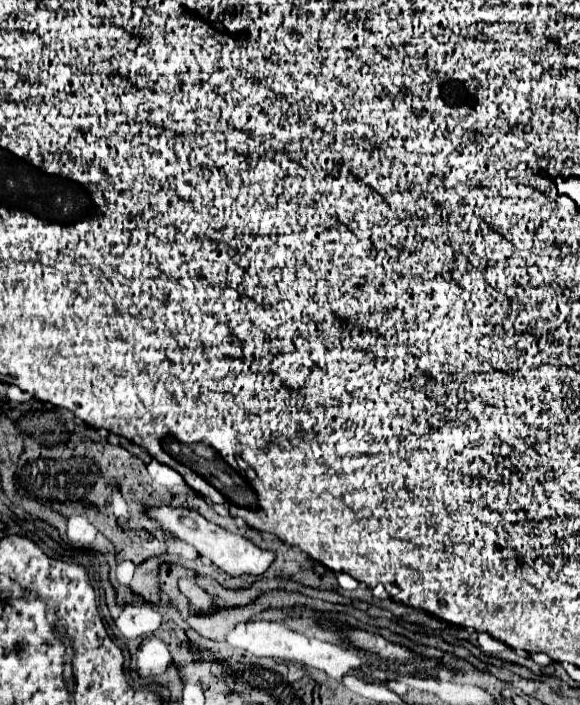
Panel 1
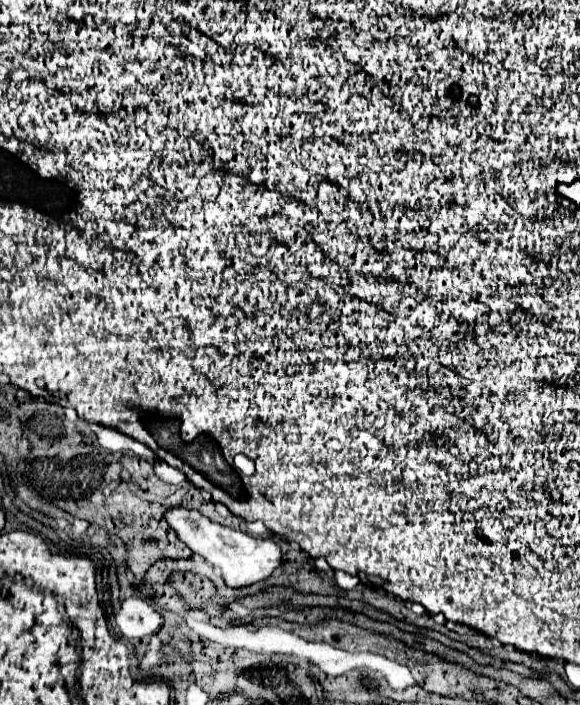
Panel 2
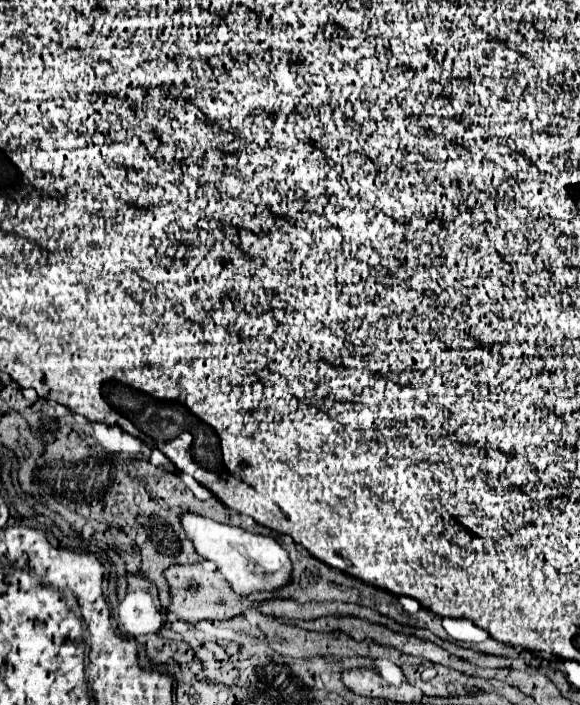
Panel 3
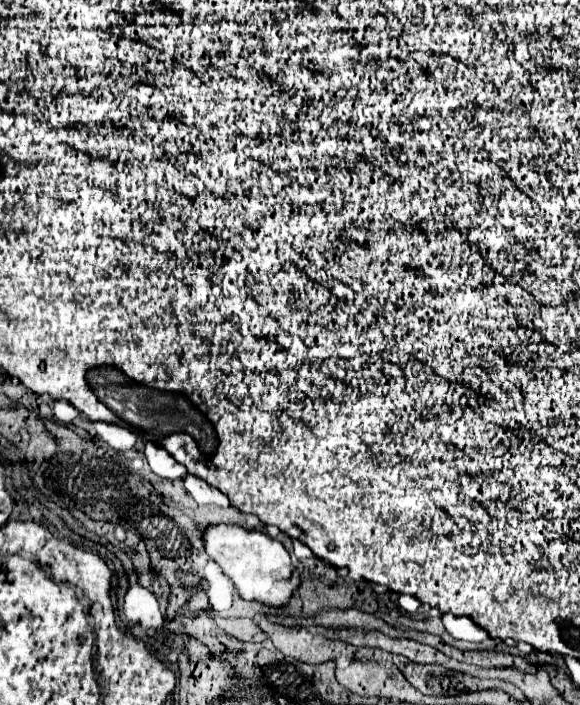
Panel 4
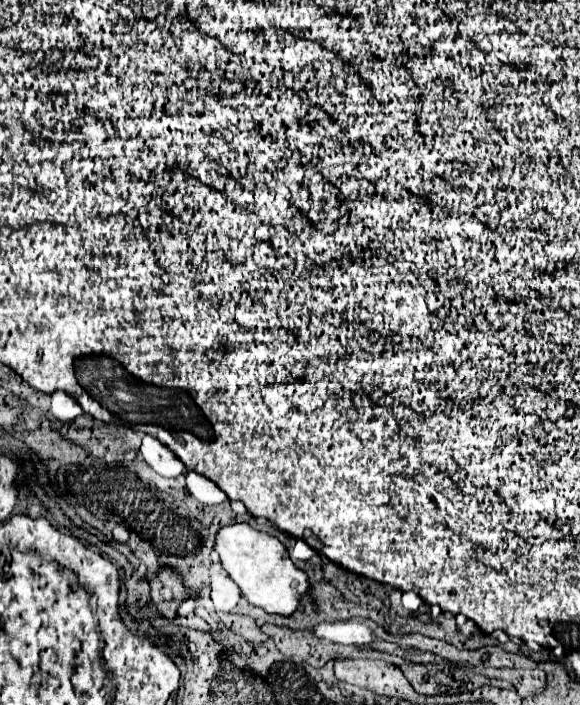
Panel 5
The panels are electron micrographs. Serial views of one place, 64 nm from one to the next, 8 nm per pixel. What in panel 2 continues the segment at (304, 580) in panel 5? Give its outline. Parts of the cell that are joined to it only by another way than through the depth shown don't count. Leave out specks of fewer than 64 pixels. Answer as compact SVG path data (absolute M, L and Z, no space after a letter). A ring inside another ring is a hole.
M170 508L164 512L164 520L192 552L206 556L206 558L210 556L210 564L214 564L222 570L222 578L230 588L262 582L268 576L272 576L272 574L276 576L280 572L282 552L280 552L280 546L274 544L274 540L270 540L270 538L268 540L252 538L244 532L216 524L216 522L208 520L206 516L202 516L200 512L188 510L188 508Z

